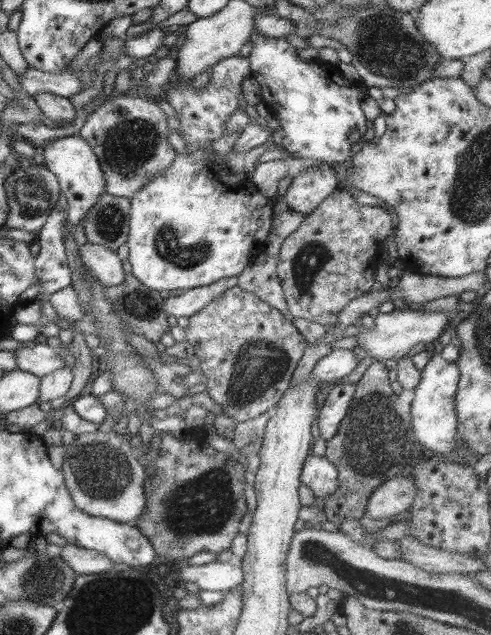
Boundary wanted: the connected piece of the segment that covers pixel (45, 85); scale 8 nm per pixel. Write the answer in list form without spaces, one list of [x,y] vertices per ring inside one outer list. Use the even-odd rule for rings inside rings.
[[[27,68],[16,77],[20,90],[30,97],[38,92],[48,92],[67,98],[82,90],[80,78],[69,68],[59,72]]]

